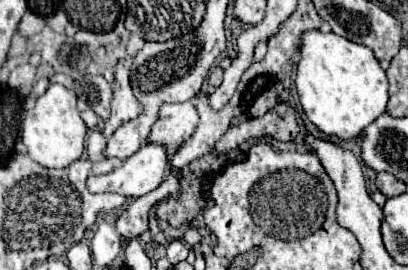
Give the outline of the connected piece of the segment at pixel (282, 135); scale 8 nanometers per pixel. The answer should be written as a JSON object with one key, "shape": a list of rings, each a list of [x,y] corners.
{"shape":[[[277,104],[265,116],[249,117],[245,122],[230,126],[225,136],[217,142],[217,152],[229,152],[231,148],[240,147],[241,142],[261,136],[273,136],[281,142],[291,142],[299,134],[299,126],[295,120],[295,110],[289,104]]]}

